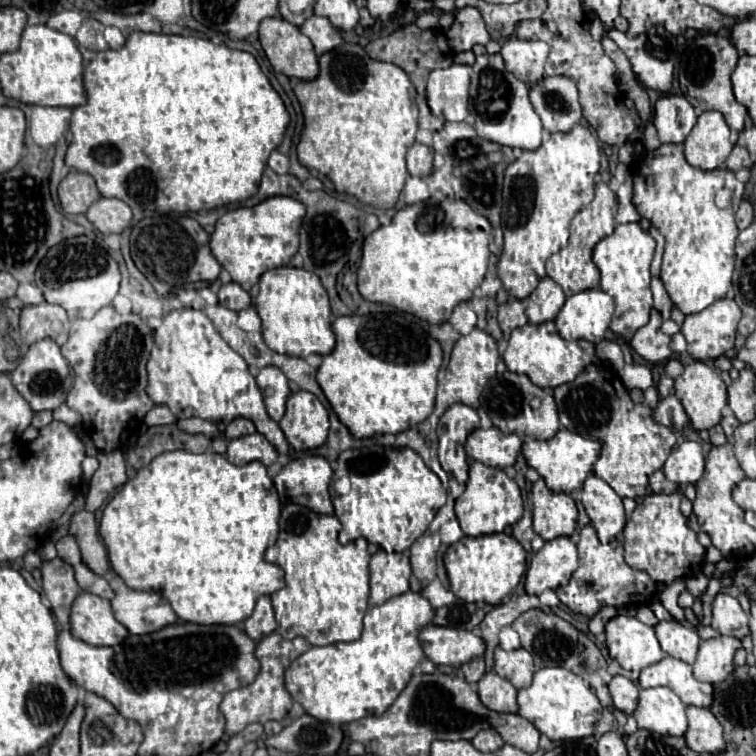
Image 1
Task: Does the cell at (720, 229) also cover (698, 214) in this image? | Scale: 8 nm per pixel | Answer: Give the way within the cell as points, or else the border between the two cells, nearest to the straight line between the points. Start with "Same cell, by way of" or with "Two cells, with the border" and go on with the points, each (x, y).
Same cell, by way of (712, 219)

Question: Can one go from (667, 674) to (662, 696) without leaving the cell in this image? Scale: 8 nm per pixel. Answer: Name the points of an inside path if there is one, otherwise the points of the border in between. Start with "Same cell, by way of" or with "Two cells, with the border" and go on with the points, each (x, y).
Two cells, with the border (639, 687), (642, 687), (642, 689), (646, 689), (646, 687), (669, 687), (685, 703), (684, 705), (686, 705), (686, 709)

